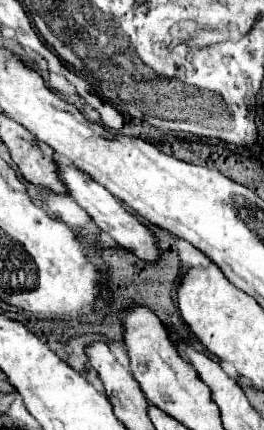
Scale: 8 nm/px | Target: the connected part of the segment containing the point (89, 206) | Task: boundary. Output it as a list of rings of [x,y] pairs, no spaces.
[[[56,162],[56,166],[58,166],[58,176],[60,176],[62,184],[66,186],[68,196],[72,196],[72,198],[78,202],[78,206],[96,222],[96,226],[98,226],[102,232],[110,234],[116,242],[120,242],[126,250],[130,250],[132,254],[136,254],[136,256],[142,258],[142,260],[146,260],[146,262],[156,262],[156,260],[158,260],[158,254],[160,254],[160,252],[158,252],[154,234],[152,234],[146,226],[142,226],[132,214],[128,214],[128,212],[124,210],[124,206],[120,204],[118,198],[114,198],[104,186],[100,186],[98,182],[94,182],[94,180],[92,180],[90,176],[86,176],[82,170],[78,170],[78,168],[74,168],[74,166],[66,166],[66,164],[62,164],[62,162]]]

